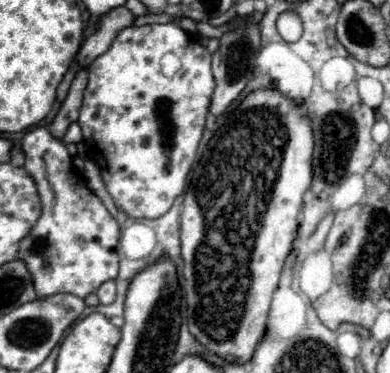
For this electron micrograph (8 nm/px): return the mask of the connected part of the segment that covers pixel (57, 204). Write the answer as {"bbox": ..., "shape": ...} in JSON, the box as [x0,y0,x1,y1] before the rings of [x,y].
{"bbox":[19,126,119,298],"shape":[[[47,126],[33,128],[27,132],[21,140],[21,148],[25,152],[25,170],[29,176],[37,182],[37,190],[41,196],[43,212],[29,236],[21,240],[19,254],[21,260],[25,260],[33,284],[37,288],[37,296],[51,296],[53,292],[69,292],[75,296],[85,298],[91,292],[97,292],[97,288],[113,280],[119,272],[119,256],[117,256],[117,242],[119,242],[119,224],[117,220],[109,214],[109,210],[103,206],[103,202],[87,188],[83,174],[73,166],[73,160],[61,140],[55,140],[49,132]]]}

